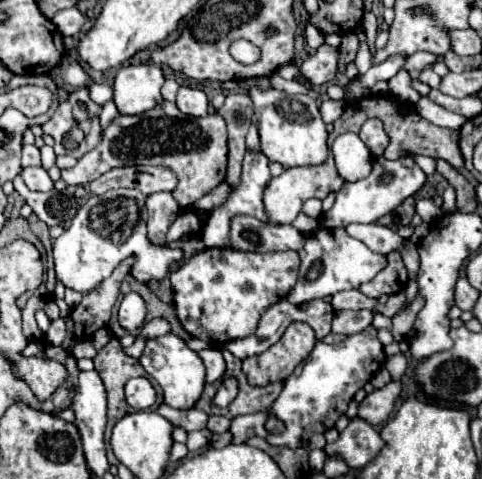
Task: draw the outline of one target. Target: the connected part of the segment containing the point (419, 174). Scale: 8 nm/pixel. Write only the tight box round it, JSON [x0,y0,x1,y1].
[323,157,427,227]

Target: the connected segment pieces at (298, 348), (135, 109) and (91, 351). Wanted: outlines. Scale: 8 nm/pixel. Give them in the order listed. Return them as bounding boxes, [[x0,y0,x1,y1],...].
[[243,323,315,387],[115,63,163,115],[72,340,97,359]]

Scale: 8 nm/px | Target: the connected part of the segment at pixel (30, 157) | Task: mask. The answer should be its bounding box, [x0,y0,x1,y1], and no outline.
[21,145,41,167]

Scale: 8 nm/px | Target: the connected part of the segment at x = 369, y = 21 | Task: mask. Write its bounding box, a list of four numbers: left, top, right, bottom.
[363,13,377,59]

